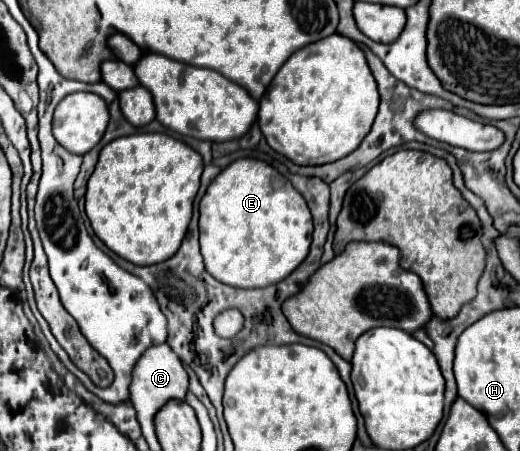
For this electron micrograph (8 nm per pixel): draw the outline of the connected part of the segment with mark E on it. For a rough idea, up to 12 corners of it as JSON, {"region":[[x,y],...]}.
{"region":[[238,158],[200,200],[206,270],[284,280],[312,216],[290,180]]}

